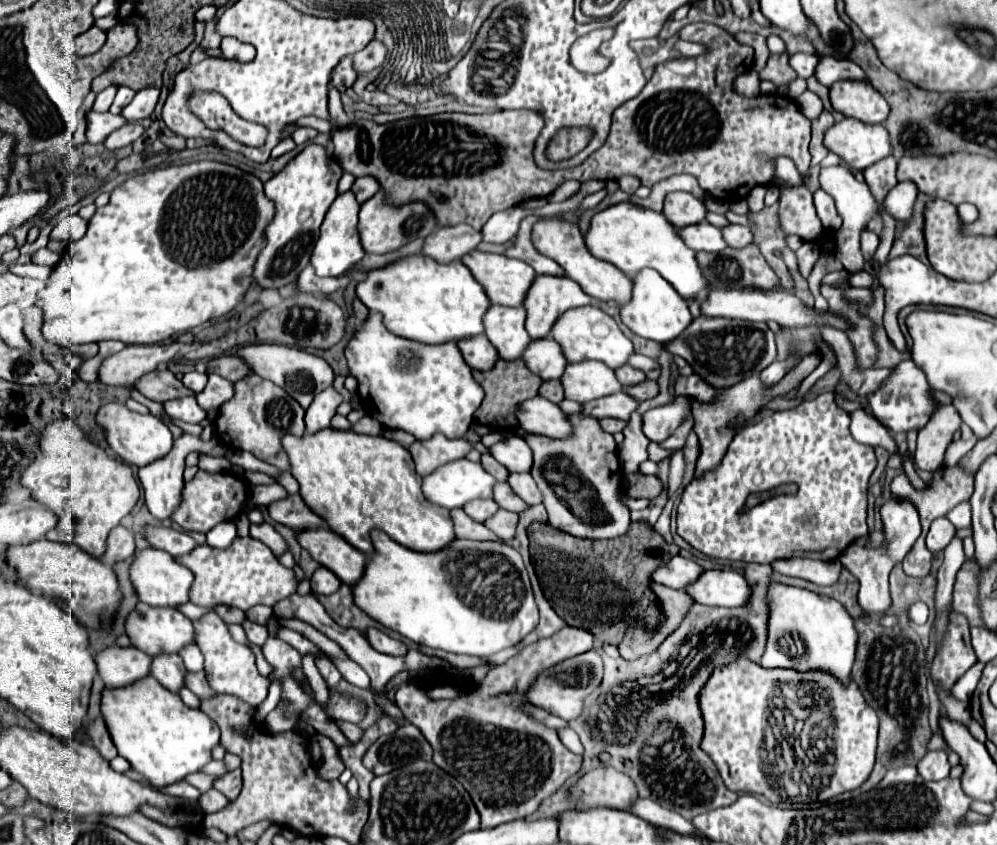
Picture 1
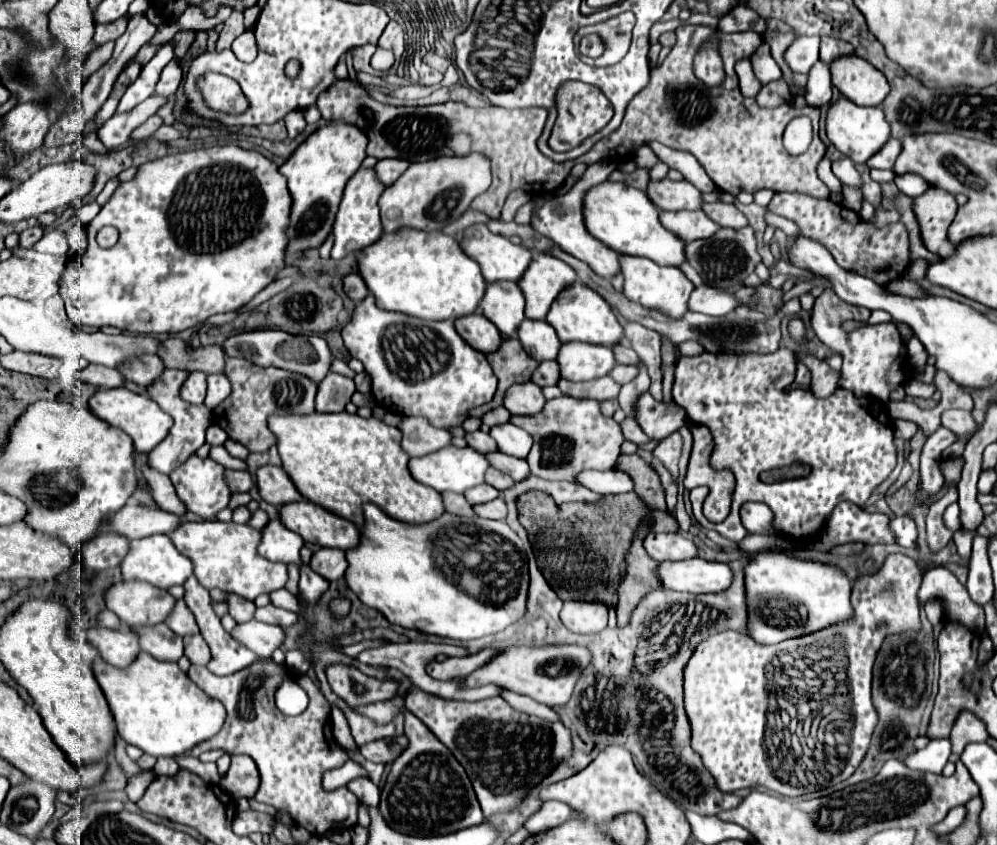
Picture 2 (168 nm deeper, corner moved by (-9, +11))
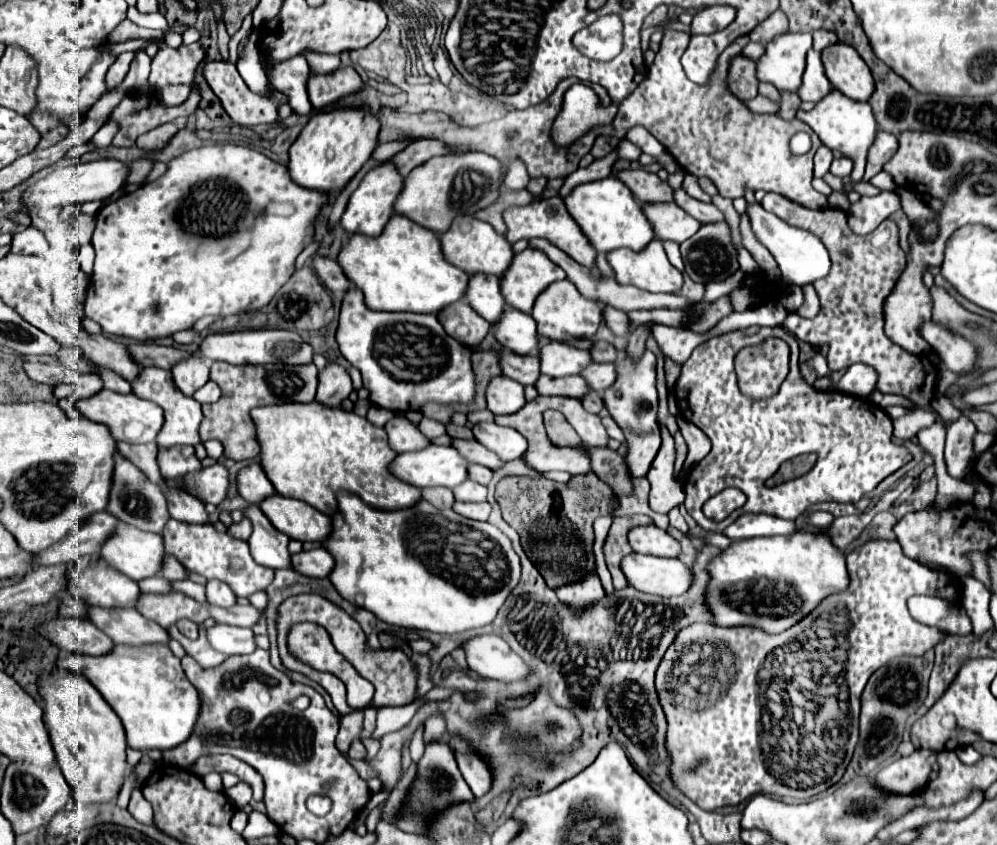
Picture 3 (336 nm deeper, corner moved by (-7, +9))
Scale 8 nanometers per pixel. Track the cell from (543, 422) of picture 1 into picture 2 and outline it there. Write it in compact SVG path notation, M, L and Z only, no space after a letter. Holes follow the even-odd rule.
M533 381L511 385L505 393L503 405L511 411L511 415L535 415L543 411L543 405L547 399L543 397L543 391Z

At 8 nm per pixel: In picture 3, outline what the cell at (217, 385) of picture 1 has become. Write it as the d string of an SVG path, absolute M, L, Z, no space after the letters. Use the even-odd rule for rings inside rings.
M207 381L199 391L195 391L193 399L197 399L199 403L215 403L221 397L221 389L217 383Z

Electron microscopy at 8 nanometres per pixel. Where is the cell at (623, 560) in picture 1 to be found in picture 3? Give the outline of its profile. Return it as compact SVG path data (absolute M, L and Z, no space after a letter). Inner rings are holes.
M589 471L589 475L575 475L567 483L557 483L543 477L503 477L497 483L495 499L501 507L503 519L517 529L523 551L551 589L579 581L589 569L595 569L591 549L593 521L599 515L609 515L613 511L615 495L593 471ZM555 495L561 497L559 507L555 507Z

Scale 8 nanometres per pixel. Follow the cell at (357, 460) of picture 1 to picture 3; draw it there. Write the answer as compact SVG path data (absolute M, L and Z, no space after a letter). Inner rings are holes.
M283 403L283 405L267 405L267 407L255 407L251 411L251 419L255 423L257 441L261 447L259 459L265 475L269 475L269 481L273 483L275 491L283 497L293 497L299 501L309 503L311 507L319 509L325 515L333 515L337 507L337 493L351 491L359 495L367 505L375 509L399 509L399 507L411 507L421 499L421 491L409 483L399 481L389 473L389 463L395 459L397 453L387 443L385 429L371 425L367 419L337 409L327 407L323 403Z

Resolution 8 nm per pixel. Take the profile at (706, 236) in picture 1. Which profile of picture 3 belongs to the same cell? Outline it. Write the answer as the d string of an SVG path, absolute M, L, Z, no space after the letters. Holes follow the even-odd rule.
M643 203L641 207L655 231L655 237L661 241L669 239L675 243L683 243L701 227L697 219L687 215L675 203Z

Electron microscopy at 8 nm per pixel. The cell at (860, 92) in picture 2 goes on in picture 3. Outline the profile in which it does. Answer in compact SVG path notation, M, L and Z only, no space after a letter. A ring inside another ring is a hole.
M835 43L821 51L821 61L829 83L855 101L867 101L875 83L867 63L847 43Z

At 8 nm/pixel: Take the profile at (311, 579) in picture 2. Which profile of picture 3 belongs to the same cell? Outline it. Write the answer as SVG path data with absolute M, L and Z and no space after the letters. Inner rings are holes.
M249 505L247 509L243 509L243 517L247 517L253 525L253 533L247 539L253 559L263 567L289 569L291 567L289 561L291 555L287 551L289 537L277 531L257 505Z

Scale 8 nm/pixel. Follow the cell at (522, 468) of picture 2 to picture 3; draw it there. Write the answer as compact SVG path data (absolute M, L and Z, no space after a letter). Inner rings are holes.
M451 439L451 445L455 449L459 449L459 453L469 463L479 463L479 465L485 465L489 469L495 469L495 467L501 467L503 465L503 461L493 451L489 451L487 447L483 447L475 439Z

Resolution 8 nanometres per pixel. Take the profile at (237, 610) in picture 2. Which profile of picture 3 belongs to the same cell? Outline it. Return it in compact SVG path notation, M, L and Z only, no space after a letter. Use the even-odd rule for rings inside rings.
M209 579L205 583L205 597L207 597L207 601L211 605L217 605L217 607L231 607L231 605L235 605L235 595L229 589L229 585L221 583L217 579Z

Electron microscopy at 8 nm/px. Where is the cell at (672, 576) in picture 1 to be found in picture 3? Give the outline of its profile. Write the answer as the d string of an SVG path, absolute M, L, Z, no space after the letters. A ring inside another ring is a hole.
M639 525L629 531L629 545L633 551L655 557L677 557L679 543L657 525Z

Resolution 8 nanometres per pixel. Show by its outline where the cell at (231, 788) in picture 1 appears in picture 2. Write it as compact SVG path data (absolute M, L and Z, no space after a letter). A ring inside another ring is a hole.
M233 755L231 767L219 785L227 793L231 793L233 799L253 797L259 787L259 773L255 769L255 761L247 755Z

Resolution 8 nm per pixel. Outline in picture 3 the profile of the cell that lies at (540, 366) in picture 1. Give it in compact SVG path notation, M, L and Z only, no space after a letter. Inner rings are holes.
M507 309L501 323L493 327L495 339L517 355L537 355L537 327L531 315Z

